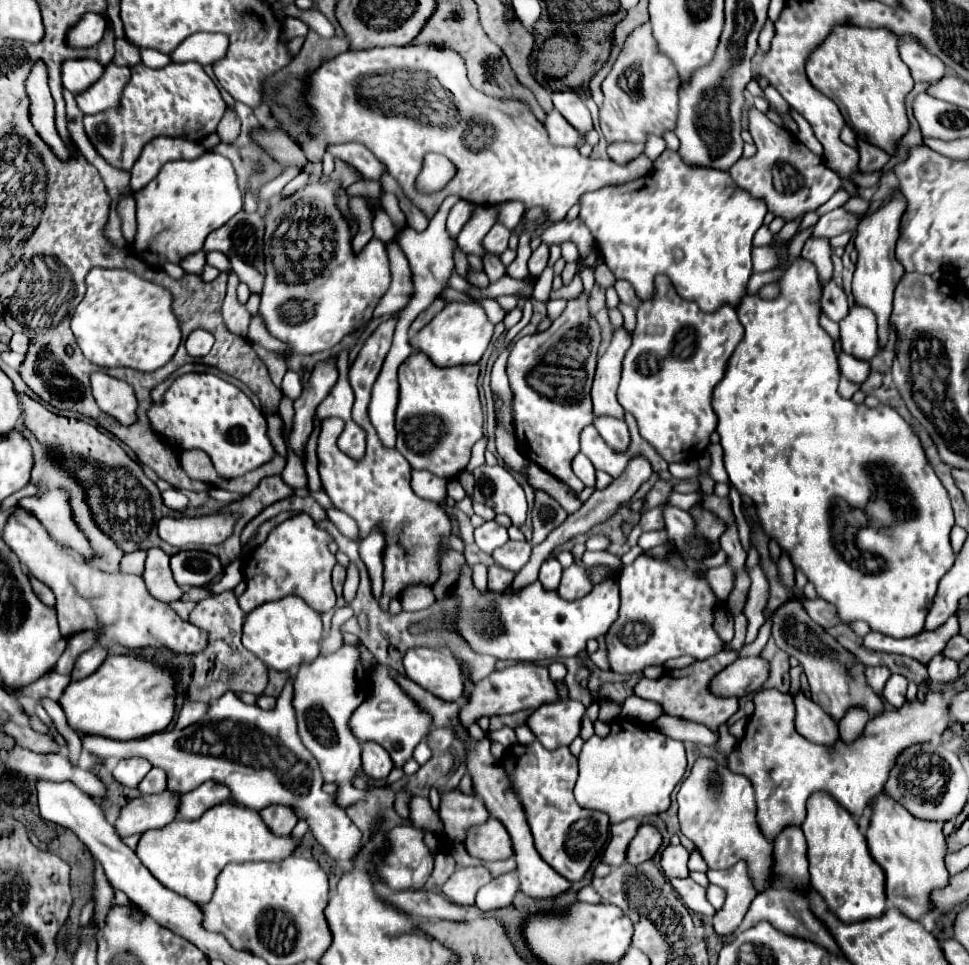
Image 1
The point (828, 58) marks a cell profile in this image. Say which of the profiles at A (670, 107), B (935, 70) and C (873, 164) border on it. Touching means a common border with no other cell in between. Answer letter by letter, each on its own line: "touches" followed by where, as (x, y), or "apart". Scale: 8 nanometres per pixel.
A: apart
B: touches (905, 62)
C: touches (875, 146)

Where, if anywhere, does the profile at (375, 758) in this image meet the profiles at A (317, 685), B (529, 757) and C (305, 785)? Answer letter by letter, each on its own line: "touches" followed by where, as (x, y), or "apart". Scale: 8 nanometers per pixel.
A: touches (361, 757)
B: apart
C: apart

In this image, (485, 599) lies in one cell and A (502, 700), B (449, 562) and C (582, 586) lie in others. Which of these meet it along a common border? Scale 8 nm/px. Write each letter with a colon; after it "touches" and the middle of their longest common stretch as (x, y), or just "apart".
A: touches (527, 661)
B: touches (456, 579)
C: touches (577, 598)

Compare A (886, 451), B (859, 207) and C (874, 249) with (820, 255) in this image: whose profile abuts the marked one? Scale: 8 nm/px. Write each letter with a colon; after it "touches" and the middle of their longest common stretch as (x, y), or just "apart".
A: touches (814, 268)
B: apart
C: apart

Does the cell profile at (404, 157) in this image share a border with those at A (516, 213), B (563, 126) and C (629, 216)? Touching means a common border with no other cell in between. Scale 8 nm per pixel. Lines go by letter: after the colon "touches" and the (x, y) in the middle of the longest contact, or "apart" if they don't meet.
A: touches (513, 200)
B: touches (553, 142)
C: touches (619, 184)

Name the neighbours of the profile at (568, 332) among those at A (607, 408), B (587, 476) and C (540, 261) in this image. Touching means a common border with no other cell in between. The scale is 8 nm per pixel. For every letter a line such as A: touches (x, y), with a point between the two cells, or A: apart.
A: touches (591, 386)
B: touches (574, 471)
C: apart

